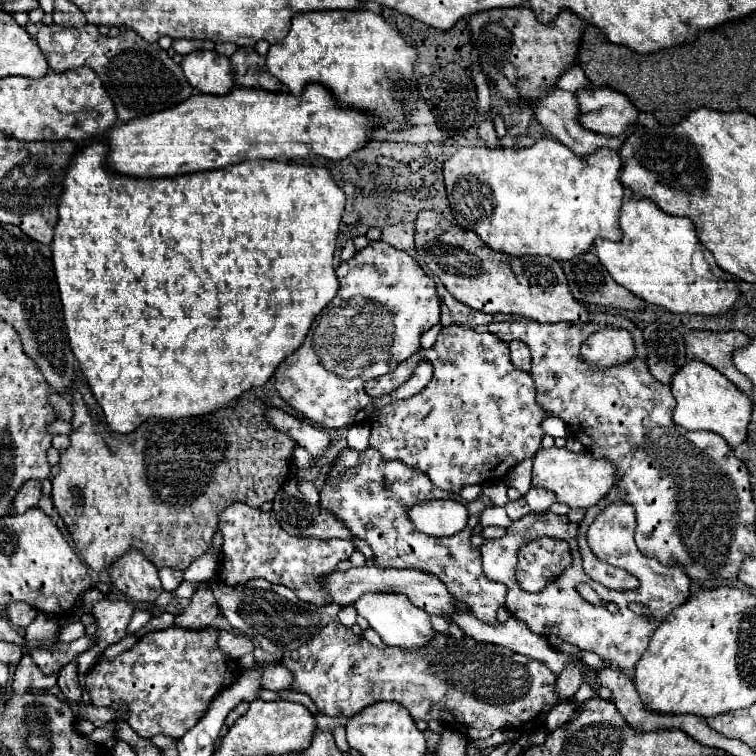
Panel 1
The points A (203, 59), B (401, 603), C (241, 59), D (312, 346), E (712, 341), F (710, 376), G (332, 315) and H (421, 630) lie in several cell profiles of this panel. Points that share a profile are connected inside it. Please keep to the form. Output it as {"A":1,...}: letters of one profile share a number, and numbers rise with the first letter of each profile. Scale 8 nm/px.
{"A":1,"B":2,"C":3,"D":4,"E":5,"F":6,"G":4,"H":2}

